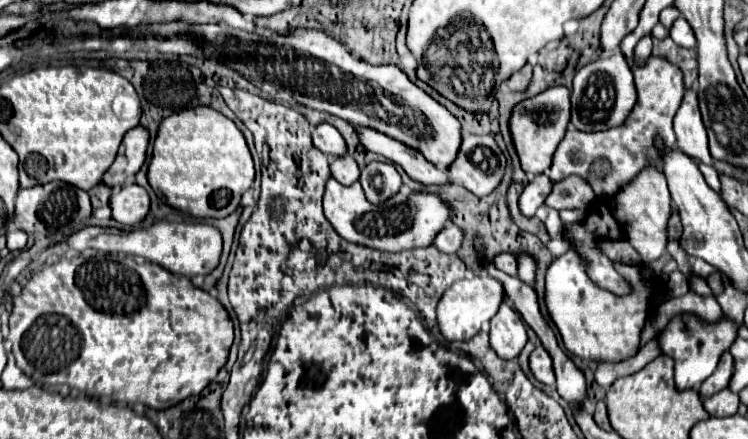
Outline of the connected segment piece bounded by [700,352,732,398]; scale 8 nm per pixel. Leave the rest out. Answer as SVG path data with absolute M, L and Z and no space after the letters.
M730 352L728 354L722 354L720 362L718 362L718 368L714 370L714 374L710 378L706 378L700 386L700 396L708 398L724 388L728 388L728 382L732 378L732 356Z

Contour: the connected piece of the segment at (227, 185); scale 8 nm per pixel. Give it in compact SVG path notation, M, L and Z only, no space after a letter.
M208 106L188 108L164 118L154 140L148 168L152 190L160 192L168 206L196 218L226 218L232 214L240 196L254 182L254 162L244 134L238 126Z

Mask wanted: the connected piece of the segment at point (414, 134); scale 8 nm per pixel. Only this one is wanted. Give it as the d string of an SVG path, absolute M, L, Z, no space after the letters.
M172 22L172 26L150 26L146 32L178 34L178 30L204 34L204 46L208 46L206 58L214 58L220 64L232 64L238 60L236 72L270 82L280 92L288 90L288 96L304 106L340 116L354 126L380 130L382 134L418 150L438 168L448 170L456 160L462 144L460 122L442 104L412 84L400 68L392 64L372 66L354 60L340 42L320 30L292 30L286 36L260 36L232 30L228 26L180 26L180 22Z

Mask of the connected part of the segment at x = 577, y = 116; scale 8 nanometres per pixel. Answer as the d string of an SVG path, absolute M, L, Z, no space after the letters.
M616 52L610 58L598 58L596 62L586 64L574 76L572 124L578 130L606 130L618 126L630 114L634 104L636 104L634 78L622 52Z

